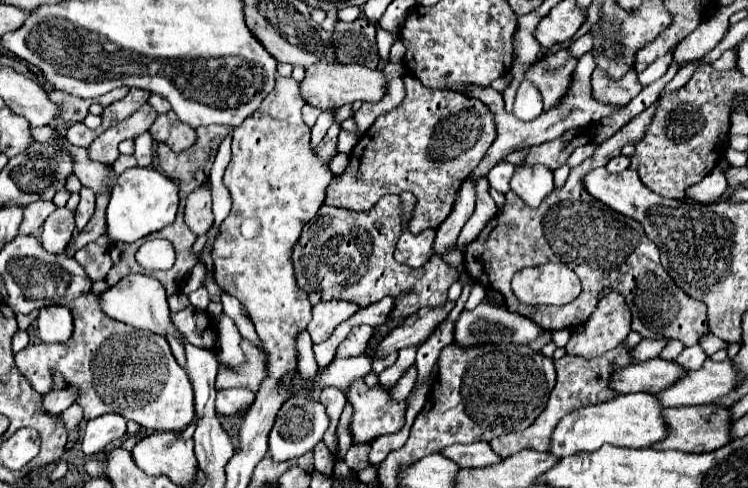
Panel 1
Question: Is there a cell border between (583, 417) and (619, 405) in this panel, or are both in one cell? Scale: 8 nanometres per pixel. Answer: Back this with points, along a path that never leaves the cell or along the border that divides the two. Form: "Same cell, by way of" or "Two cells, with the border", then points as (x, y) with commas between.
Same cell, by way of (603, 424)

